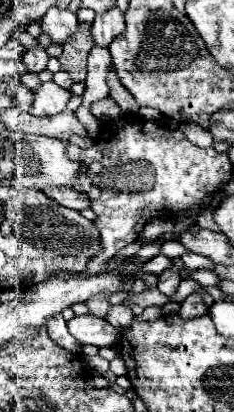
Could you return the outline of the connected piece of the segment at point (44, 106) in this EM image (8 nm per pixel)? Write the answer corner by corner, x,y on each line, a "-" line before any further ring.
43,83
39,89
33,91
33,109
31,113
35,117
55,115
67,109
67,103
71,99
71,91
61,89
57,83

